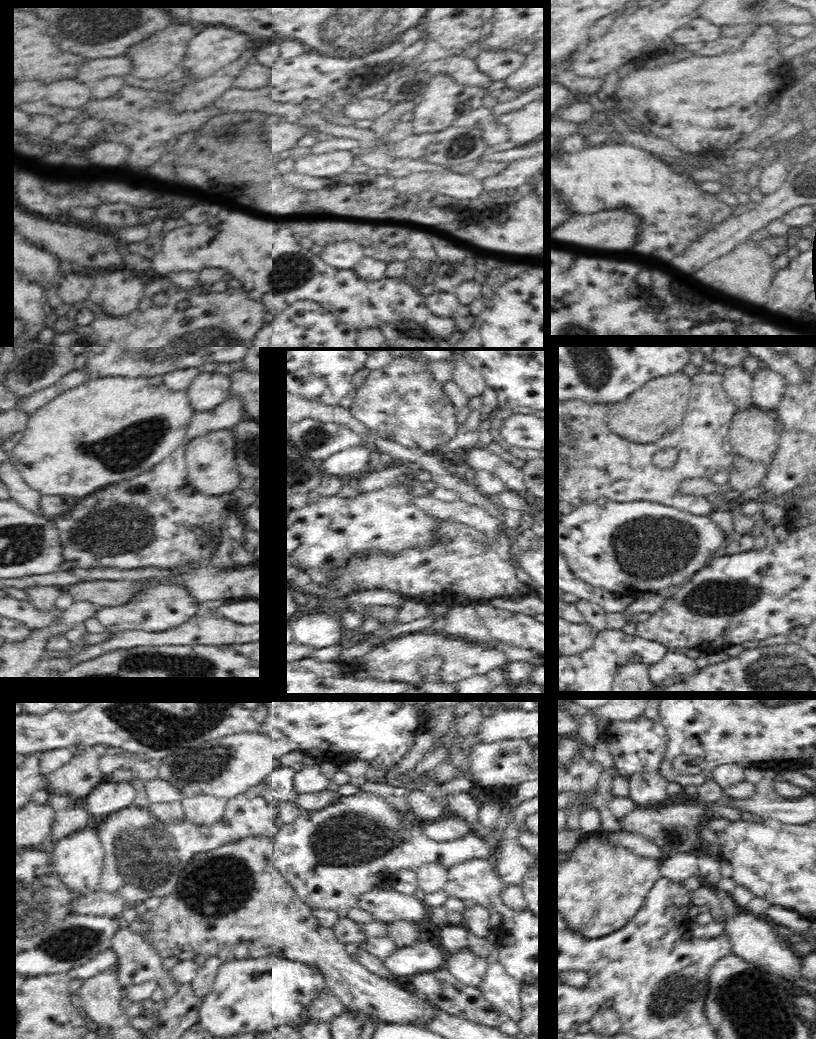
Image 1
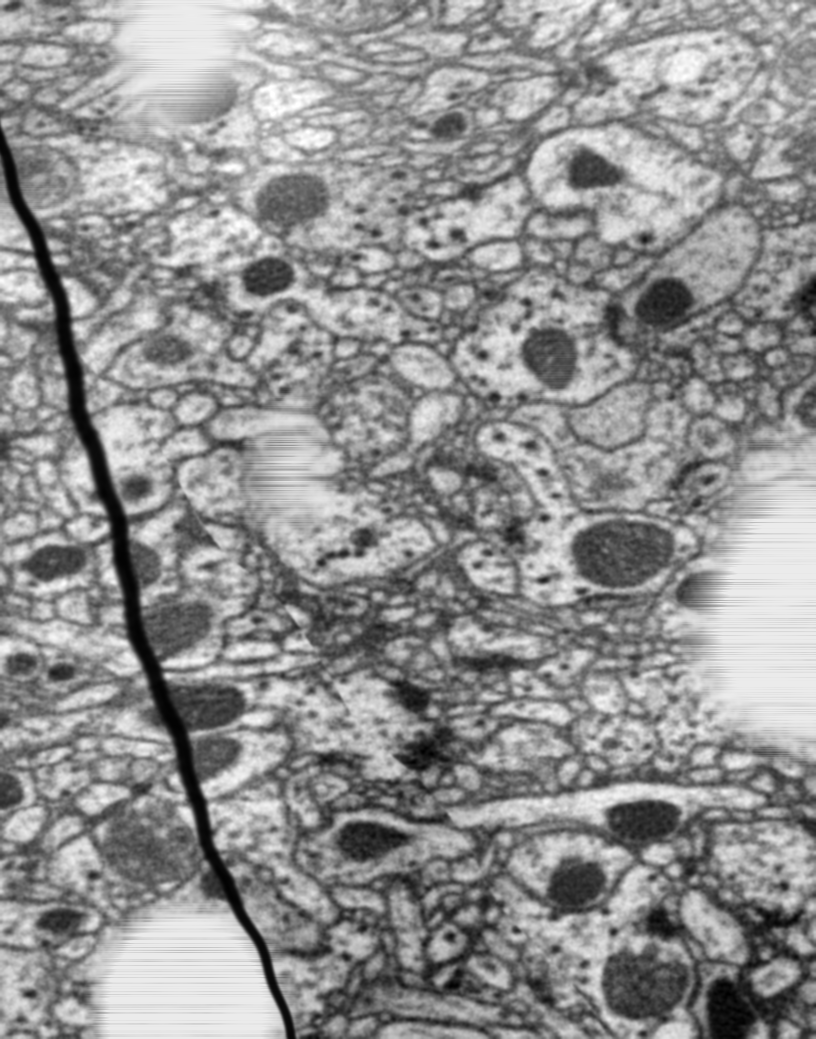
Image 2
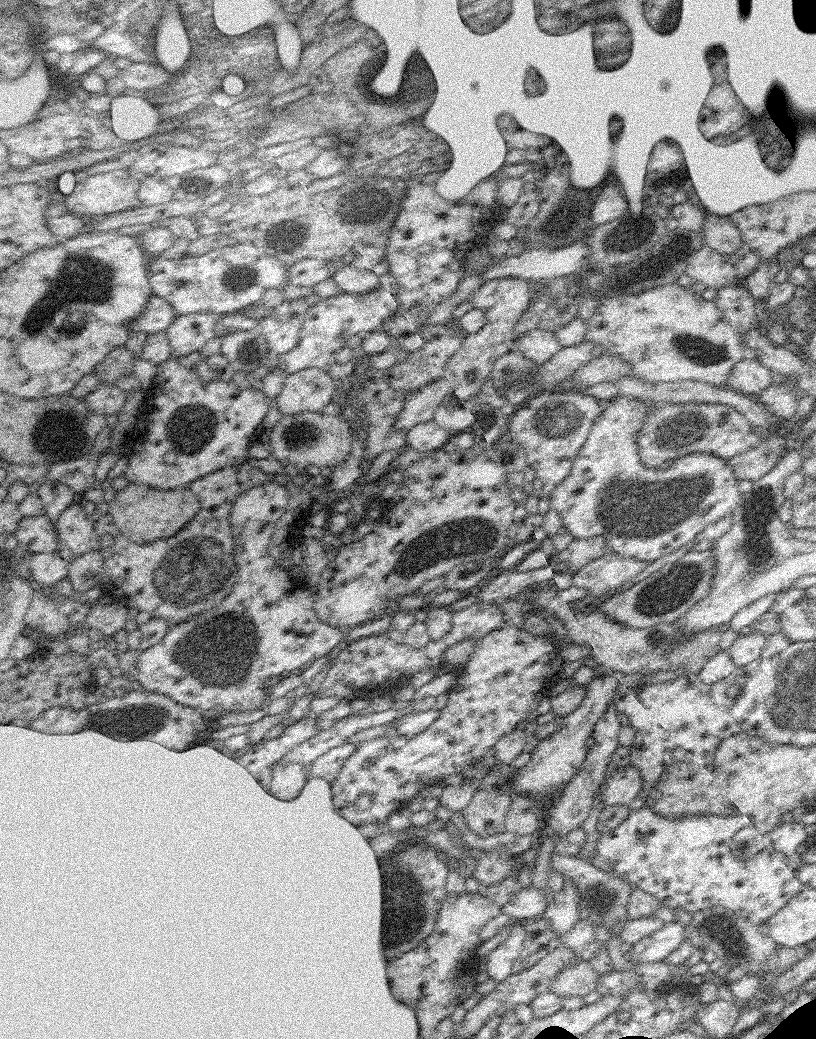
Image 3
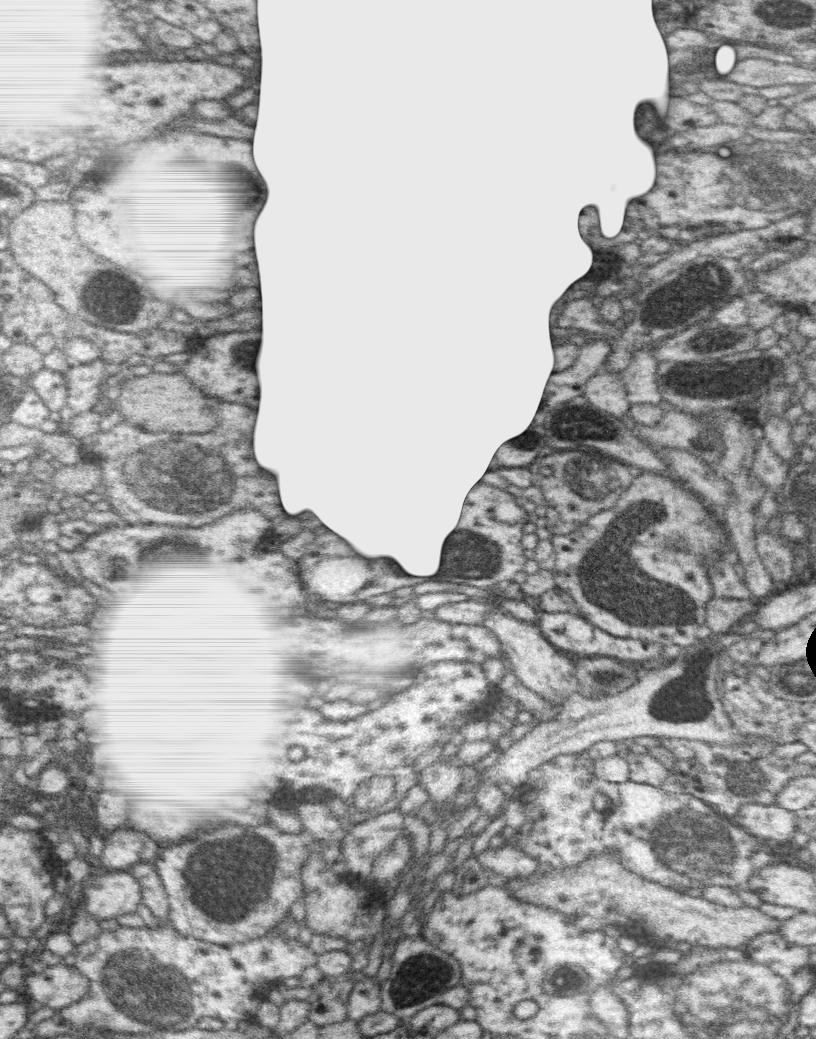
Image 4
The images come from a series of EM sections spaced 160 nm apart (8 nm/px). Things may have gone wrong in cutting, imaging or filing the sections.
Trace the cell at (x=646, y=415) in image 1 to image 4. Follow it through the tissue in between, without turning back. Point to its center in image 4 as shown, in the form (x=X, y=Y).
(x=162, y=403)

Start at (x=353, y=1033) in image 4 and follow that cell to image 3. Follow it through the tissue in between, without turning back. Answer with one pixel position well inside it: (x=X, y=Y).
(x=579, y=979)

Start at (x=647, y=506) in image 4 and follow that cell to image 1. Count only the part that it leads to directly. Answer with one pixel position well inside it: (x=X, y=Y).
(x=157, y=607)

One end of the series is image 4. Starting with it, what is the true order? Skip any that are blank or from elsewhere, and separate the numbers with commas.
4, 3, 2, 1

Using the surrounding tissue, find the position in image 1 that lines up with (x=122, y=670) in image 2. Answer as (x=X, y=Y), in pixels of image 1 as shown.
(x=75, y=641)

